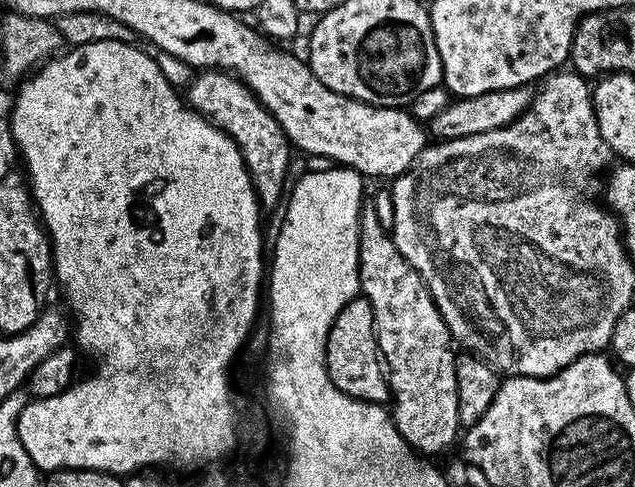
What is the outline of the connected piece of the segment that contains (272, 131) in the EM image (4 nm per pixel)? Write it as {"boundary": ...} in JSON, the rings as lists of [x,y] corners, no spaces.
{"boundary":[[[206,69],[195,74],[188,84],[188,102],[195,111],[205,115],[211,123],[232,137],[232,141],[240,149],[254,182],[254,192],[258,195],[259,204],[263,208],[274,207],[284,195],[282,182],[286,179],[286,170],[290,167],[290,151],[292,144],[286,138],[284,129],[264,109],[264,105],[250,92],[241,79],[217,69]]]}

